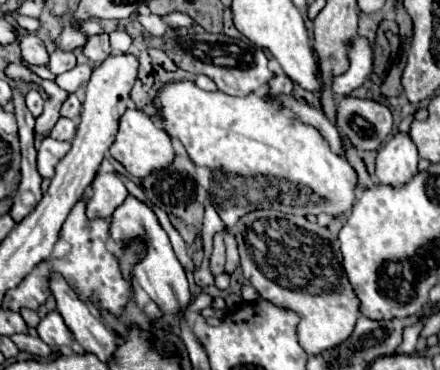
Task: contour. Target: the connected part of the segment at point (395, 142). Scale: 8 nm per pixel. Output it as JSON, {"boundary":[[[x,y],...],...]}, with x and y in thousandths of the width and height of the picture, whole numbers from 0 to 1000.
{"boundary":[[[895,362],[855,427],[855,476],[864,497],[914,508],[945,476],[950,405],[927,362]]]}

